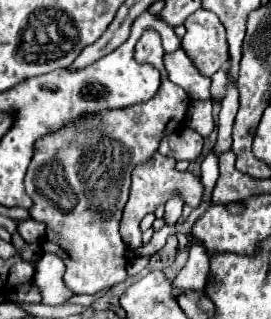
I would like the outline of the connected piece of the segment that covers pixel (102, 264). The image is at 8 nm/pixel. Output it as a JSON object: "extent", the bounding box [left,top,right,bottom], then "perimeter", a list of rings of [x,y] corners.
{"extent":[24,30,190,296],"perimeter":[[[146,30],[135,45],[134,58],[142,64],[150,62],[160,71],[162,88],[158,94],[132,108],[102,112],[88,122],[78,122],[62,130],[62,134],[46,136],[36,144],[36,154],[24,178],[26,194],[34,200],[30,214],[38,222],[46,222],[48,230],[42,250],[64,260],[64,284],[74,294],[94,296],[126,280],[126,260],[122,258],[126,246],[118,226],[128,200],[132,170],[148,162],[158,152],[160,140],[186,122],[190,98],[168,80],[162,56],[164,50],[159,34]]]}

